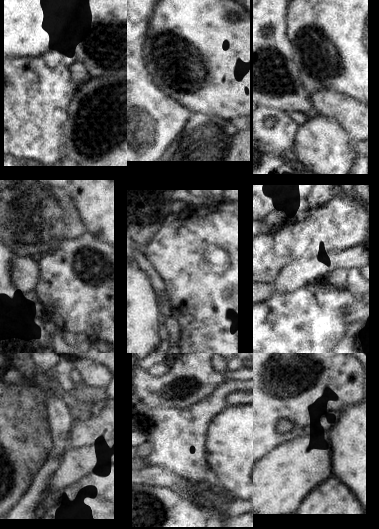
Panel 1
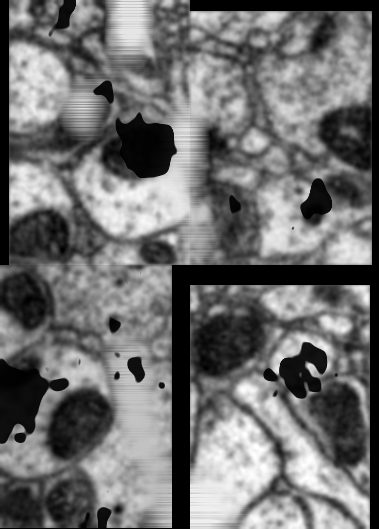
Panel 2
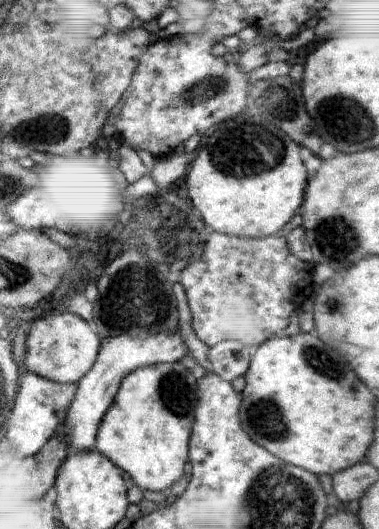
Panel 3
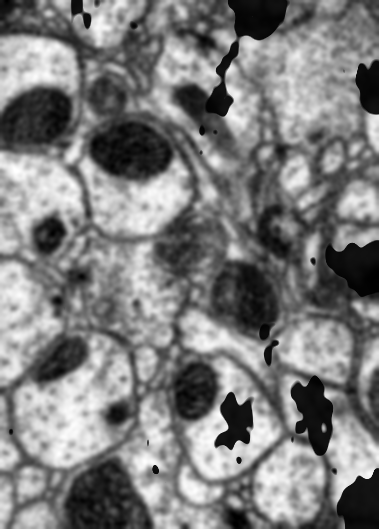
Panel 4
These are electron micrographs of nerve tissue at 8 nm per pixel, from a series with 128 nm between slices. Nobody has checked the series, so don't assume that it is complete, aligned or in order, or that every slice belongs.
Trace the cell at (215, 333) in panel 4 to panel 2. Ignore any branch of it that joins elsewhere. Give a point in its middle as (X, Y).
(304, 468)

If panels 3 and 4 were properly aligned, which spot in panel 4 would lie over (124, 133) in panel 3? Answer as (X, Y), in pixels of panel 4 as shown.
(254, 133)

